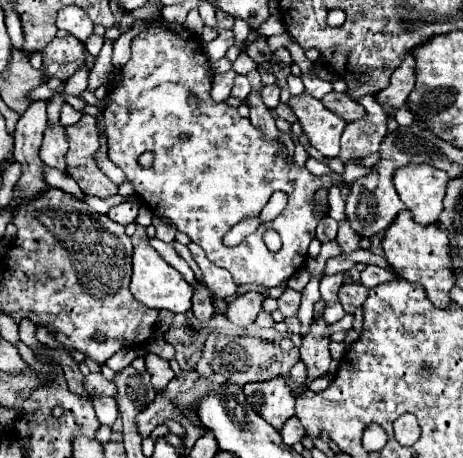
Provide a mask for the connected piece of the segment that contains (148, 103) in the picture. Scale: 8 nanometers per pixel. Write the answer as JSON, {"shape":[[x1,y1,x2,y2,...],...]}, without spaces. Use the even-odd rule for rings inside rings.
{"shape":[[162,16,144,20,144,26,146,30,132,40,130,60,120,68,120,86,108,92,104,134,110,160,124,170,136,196,156,216,170,220,180,232,188,234,206,252,210,262,232,274,236,284,258,282,266,288,278,286,306,264,314,230,324,218,314,208,314,194,332,186,350,188,358,178,374,170,362,166,360,158,348,160,342,174,314,176,304,166,298,166,286,150,282,152,278,140,266,140,234,106,210,98,212,68,202,52,200,38,180,24,166,22],[190,96,198,98,196,108,188,104],[144,152,154,154,150,168,138,164],[276,190,288,196,282,214,272,222,262,222,240,246,226,248,222,236,240,220,258,218],[270,228,282,238,278,252,270,252,262,240]]}

